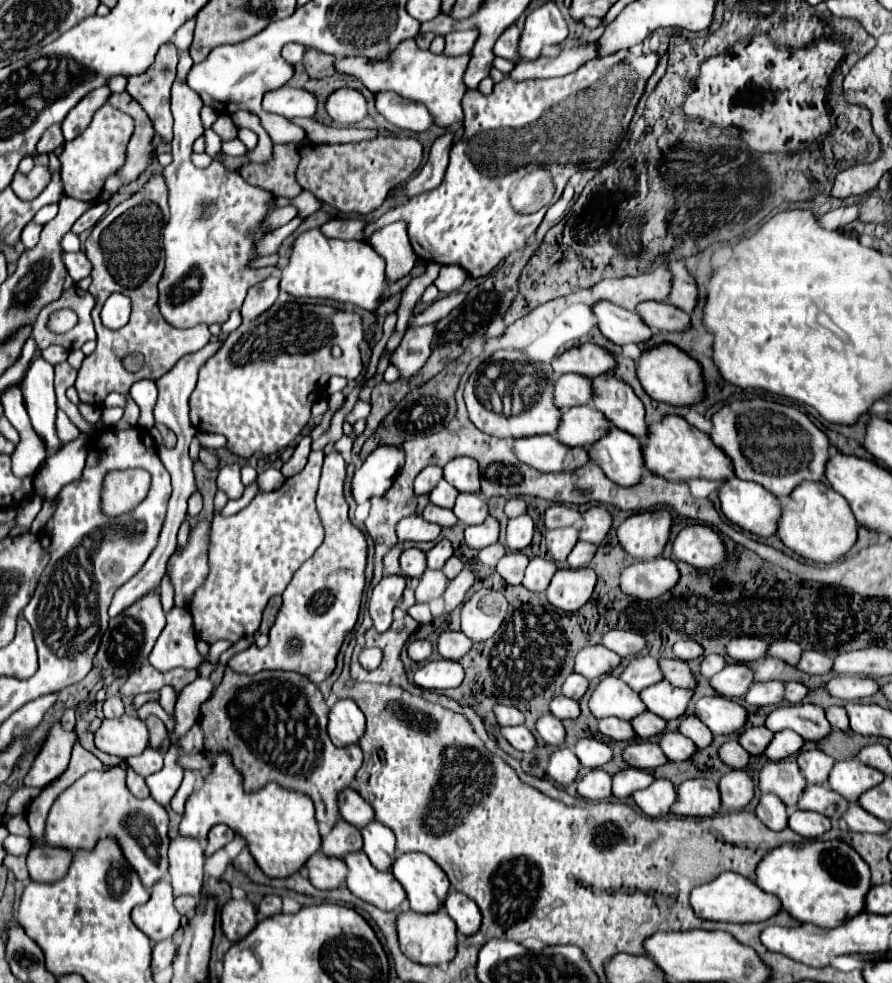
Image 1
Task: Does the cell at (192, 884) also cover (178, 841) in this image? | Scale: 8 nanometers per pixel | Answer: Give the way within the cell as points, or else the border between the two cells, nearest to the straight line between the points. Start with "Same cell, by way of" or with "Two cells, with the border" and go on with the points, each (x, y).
Same cell, by way of (182, 864)

